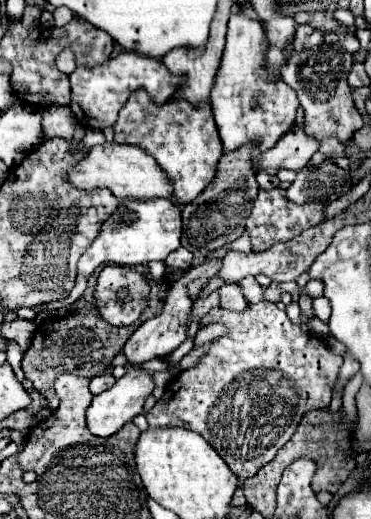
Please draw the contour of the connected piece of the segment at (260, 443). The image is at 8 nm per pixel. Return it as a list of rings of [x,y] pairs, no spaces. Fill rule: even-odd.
[[[260,301],[256,305],[248,305],[240,313],[218,307],[202,317],[200,327],[206,327],[212,321],[224,323],[230,329],[230,335],[216,339],[210,353],[196,367],[176,375],[168,383],[162,399],[156,401],[156,405],[144,415],[150,427],[186,427],[200,433],[240,479],[248,479],[274,459],[278,449],[296,433],[304,413],[330,405],[332,387],[340,373],[342,357],[334,355],[322,339],[294,325],[274,303]],[[272,371],[280,371],[292,381],[292,387],[296,389],[296,401],[262,401],[262,375]]]

